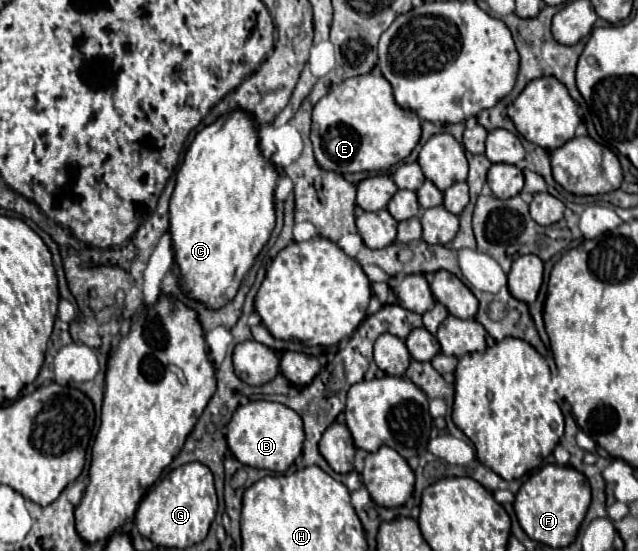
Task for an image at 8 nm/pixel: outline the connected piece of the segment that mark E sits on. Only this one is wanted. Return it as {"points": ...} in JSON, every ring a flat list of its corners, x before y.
{"points":[[368,73,342,81,314,105,310,139,316,163,326,171,340,175,380,171,412,153,420,139,420,119,396,105,382,73]]}

